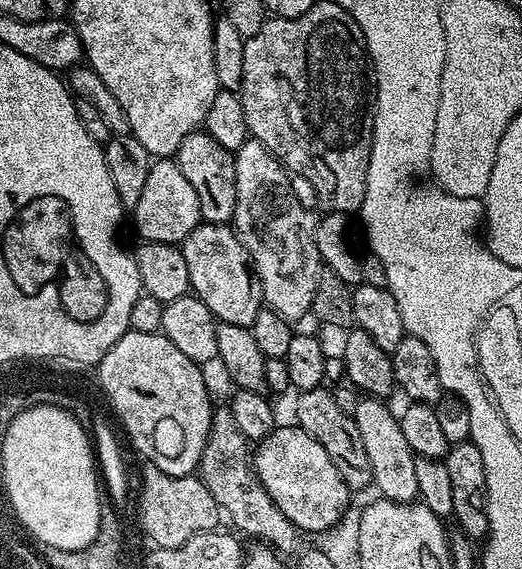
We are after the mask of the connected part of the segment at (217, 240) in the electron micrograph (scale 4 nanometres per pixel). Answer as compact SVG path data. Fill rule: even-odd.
M201 221L193 233L183 239L181 246L185 265L189 265L191 291L205 301L205 305L209 305L209 313L213 313L219 323L251 328L253 321L257 321L257 313L265 305L263 290L234 226Z

